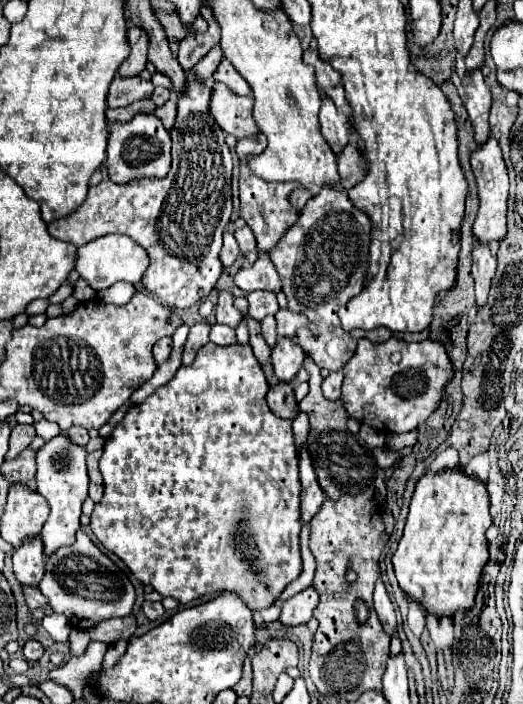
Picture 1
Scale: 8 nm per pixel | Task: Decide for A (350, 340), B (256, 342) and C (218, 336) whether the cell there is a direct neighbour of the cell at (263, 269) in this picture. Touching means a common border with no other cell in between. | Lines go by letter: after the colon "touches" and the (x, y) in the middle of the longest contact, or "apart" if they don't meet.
A: touches (276, 271)
B: apart
C: apart

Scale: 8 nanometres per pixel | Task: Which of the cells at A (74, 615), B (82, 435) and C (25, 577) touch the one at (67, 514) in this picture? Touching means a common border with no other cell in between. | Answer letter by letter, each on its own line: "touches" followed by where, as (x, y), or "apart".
A: touches (66, 545)
B: touches (73, 442)
C: touches (42, 544)

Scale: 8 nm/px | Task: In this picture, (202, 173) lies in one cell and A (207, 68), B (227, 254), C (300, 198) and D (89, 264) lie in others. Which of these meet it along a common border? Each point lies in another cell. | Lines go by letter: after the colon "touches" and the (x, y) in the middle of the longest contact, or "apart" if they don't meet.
A: touches (200, 80)
B: touches (220, 250)
C: apart
D: touches (132, 240)

